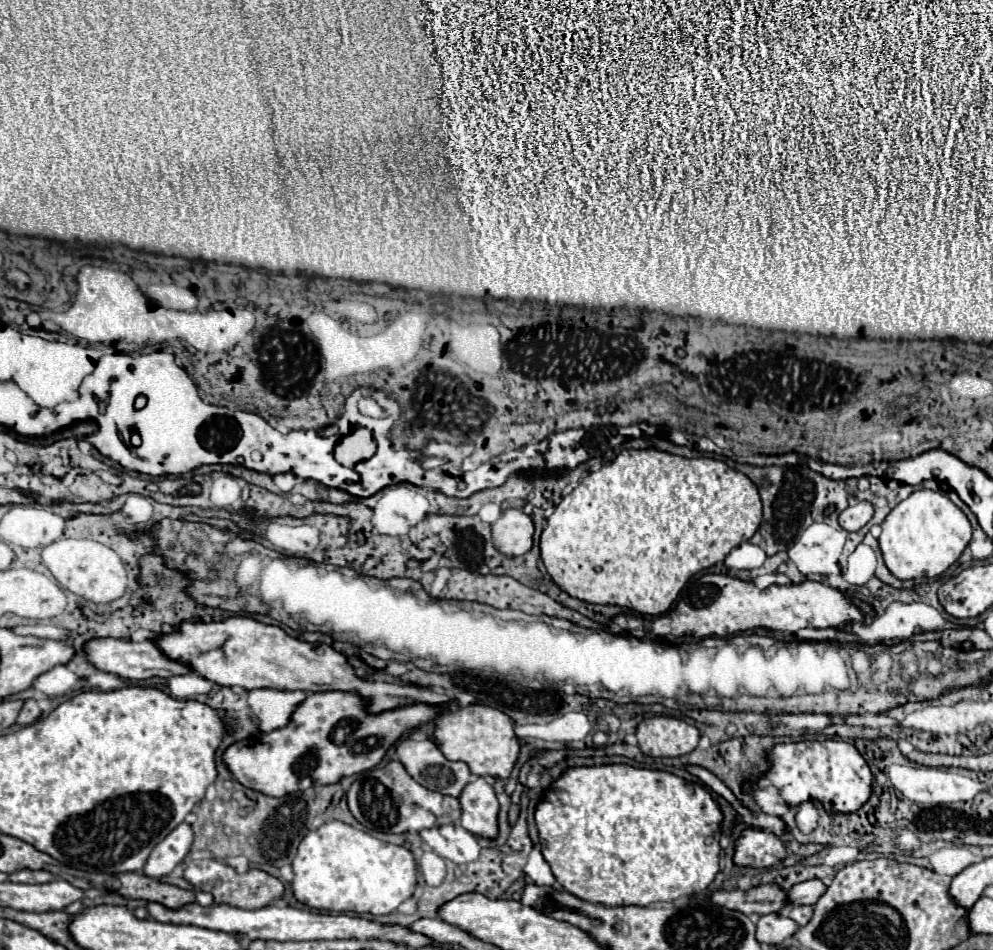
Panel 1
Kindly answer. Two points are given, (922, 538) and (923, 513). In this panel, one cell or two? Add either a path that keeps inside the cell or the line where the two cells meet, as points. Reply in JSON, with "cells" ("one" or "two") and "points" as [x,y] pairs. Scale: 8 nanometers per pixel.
{"cells":"one","points":[[928,524]]}

